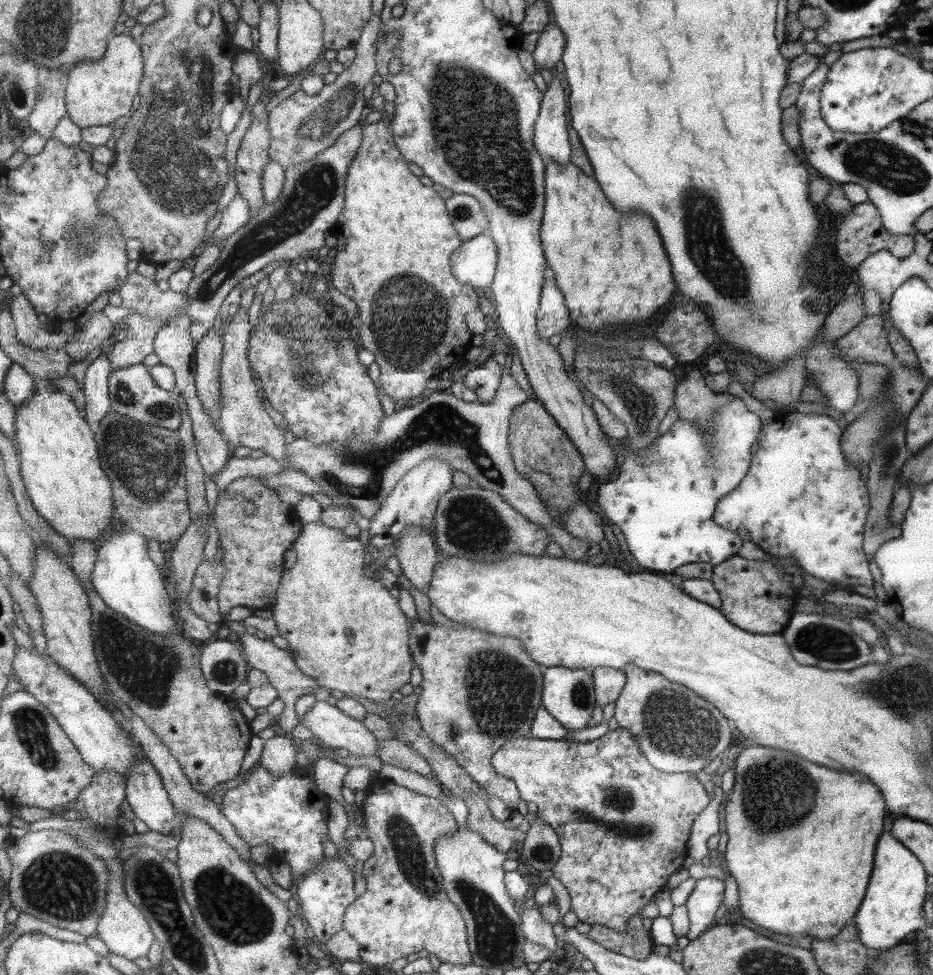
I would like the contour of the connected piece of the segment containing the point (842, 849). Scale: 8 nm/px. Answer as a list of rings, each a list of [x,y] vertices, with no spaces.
[[[761,746],[745,748],[735,760],[733,772],[733,788],[723,807],[721,825],[727,834],[725,865],[738,886],[741,916],[779,934],[806,934],[813,939],[837,935],[852,921],[871,881],[873,850],[885,816],[879,788],[859,772],[835,772],[785,750]]]

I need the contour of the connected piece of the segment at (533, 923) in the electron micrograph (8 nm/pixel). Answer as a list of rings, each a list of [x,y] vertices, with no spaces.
[[[533,904],[531,908],[527,908],[521,914],[521,927],[524,930],[527,942],[535,942],[535,944],[547,948],[551,953],[555,950],[557,939],[553,935],[552,924],[545,922],[544,918],[541,918],[539,905]]]

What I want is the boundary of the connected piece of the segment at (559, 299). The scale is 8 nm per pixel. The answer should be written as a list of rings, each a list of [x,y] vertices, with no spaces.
[[[553,278],[547,279],[542,287],[540,306],[536,312],[536,334],[539,339],[548,339],[563,334],[570,319],[564,297],[554,284]]]

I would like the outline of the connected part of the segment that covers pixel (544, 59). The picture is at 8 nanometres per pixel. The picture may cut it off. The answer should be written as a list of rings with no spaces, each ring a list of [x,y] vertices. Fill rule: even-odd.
[[[549,23],[539,33],[535,51],[532,58],[538,69],[548,69],[553,72],[555,64],[562,56],[565,37],[561,35],[559,27],[555,23]]]

